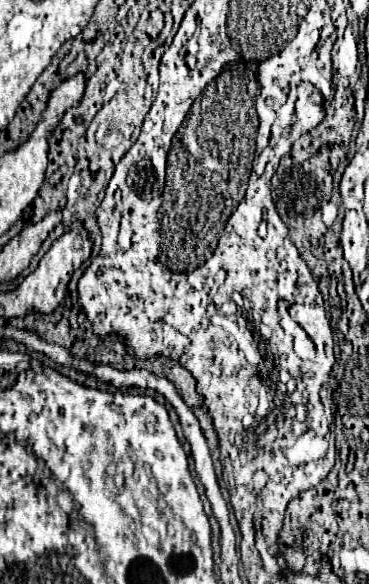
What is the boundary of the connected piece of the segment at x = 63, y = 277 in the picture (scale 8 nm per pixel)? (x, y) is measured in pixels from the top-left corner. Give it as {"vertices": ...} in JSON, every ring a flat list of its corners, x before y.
{"vertices":[[73,220,71,230,51,244,51,248,39,260,39,266,35,268,35,272,27,276,27,312,37,310,37,312,47,314,59,306,59,302,65,298,71,274,83,264,85,258,89,258,91,246,93,246,93,240,89,238,89,232,83,228,83,222]]}

